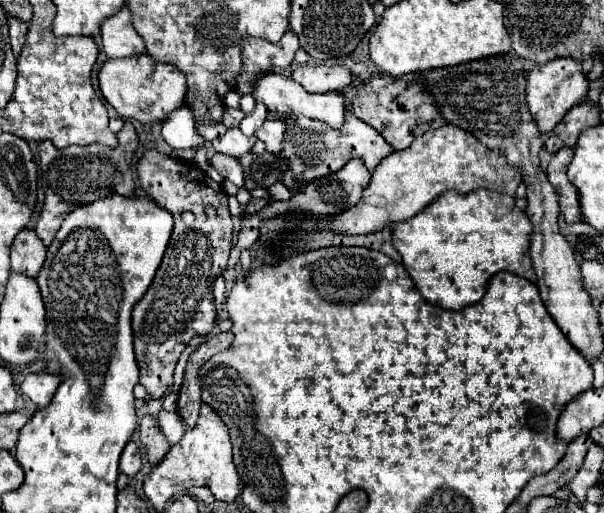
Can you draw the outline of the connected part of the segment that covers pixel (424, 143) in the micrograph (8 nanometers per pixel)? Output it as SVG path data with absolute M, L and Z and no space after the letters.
M454 125L428 131L404 151L394 151L374 169L370 185L364 189L356 207L330 217L332 229L348 235L368 235L380 231L388 223L414 217L426 205L430 205L444 191L470 193L476 189L492 189L514 195L520 185L520 173L512 169L500 151L490 151L474 135Z

